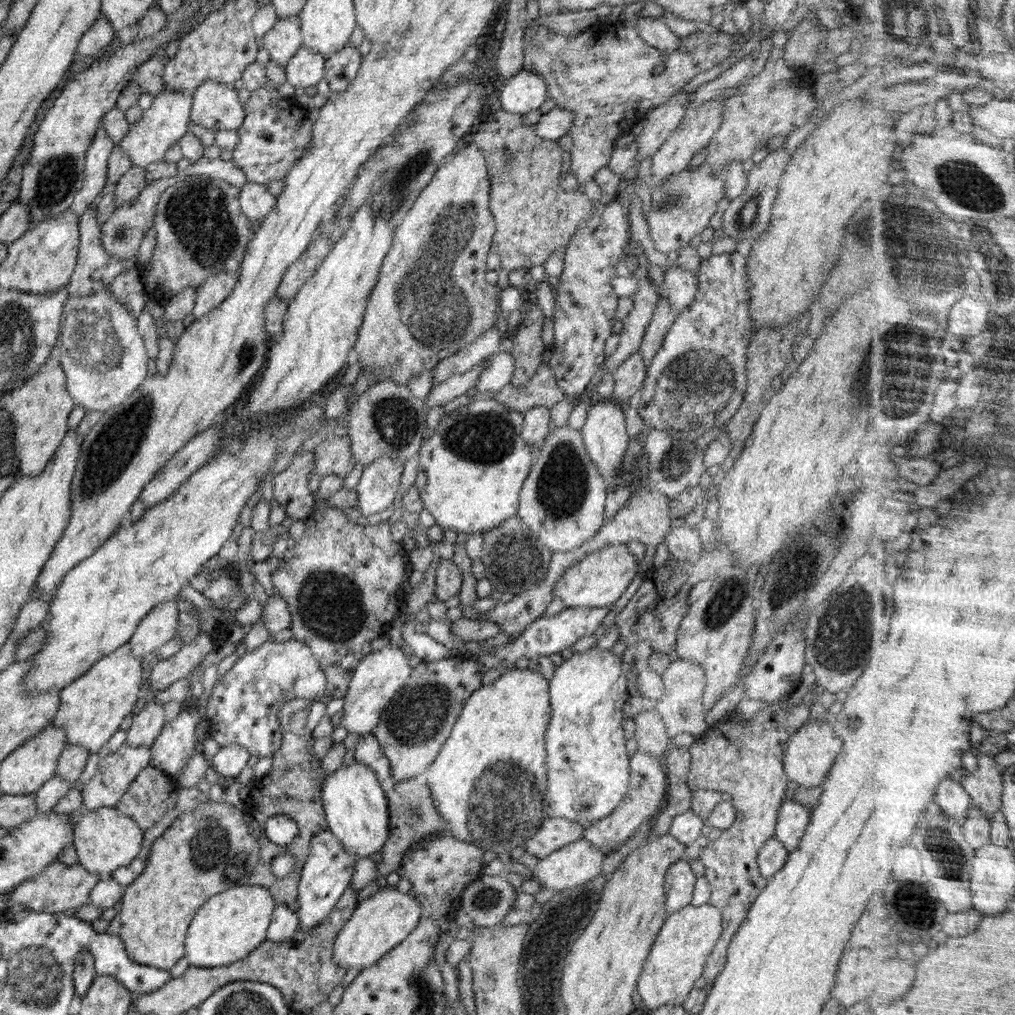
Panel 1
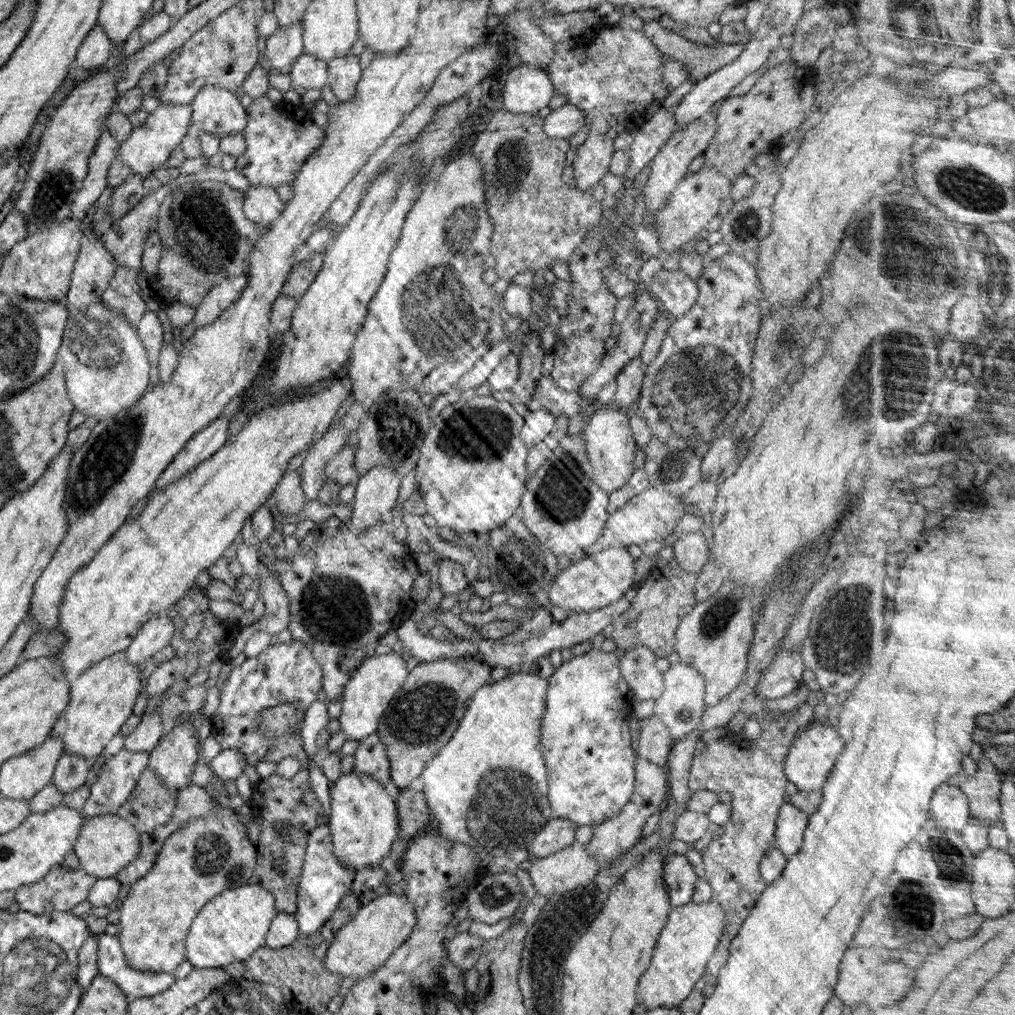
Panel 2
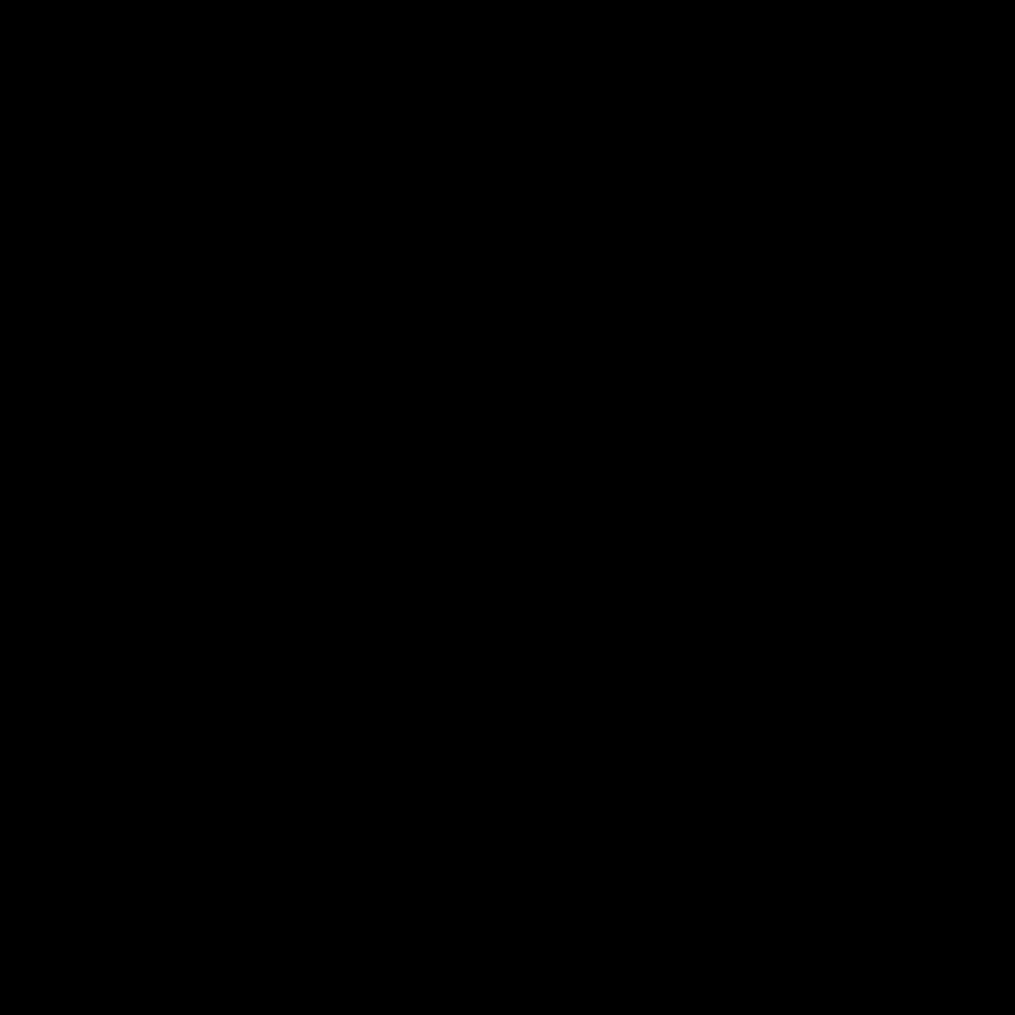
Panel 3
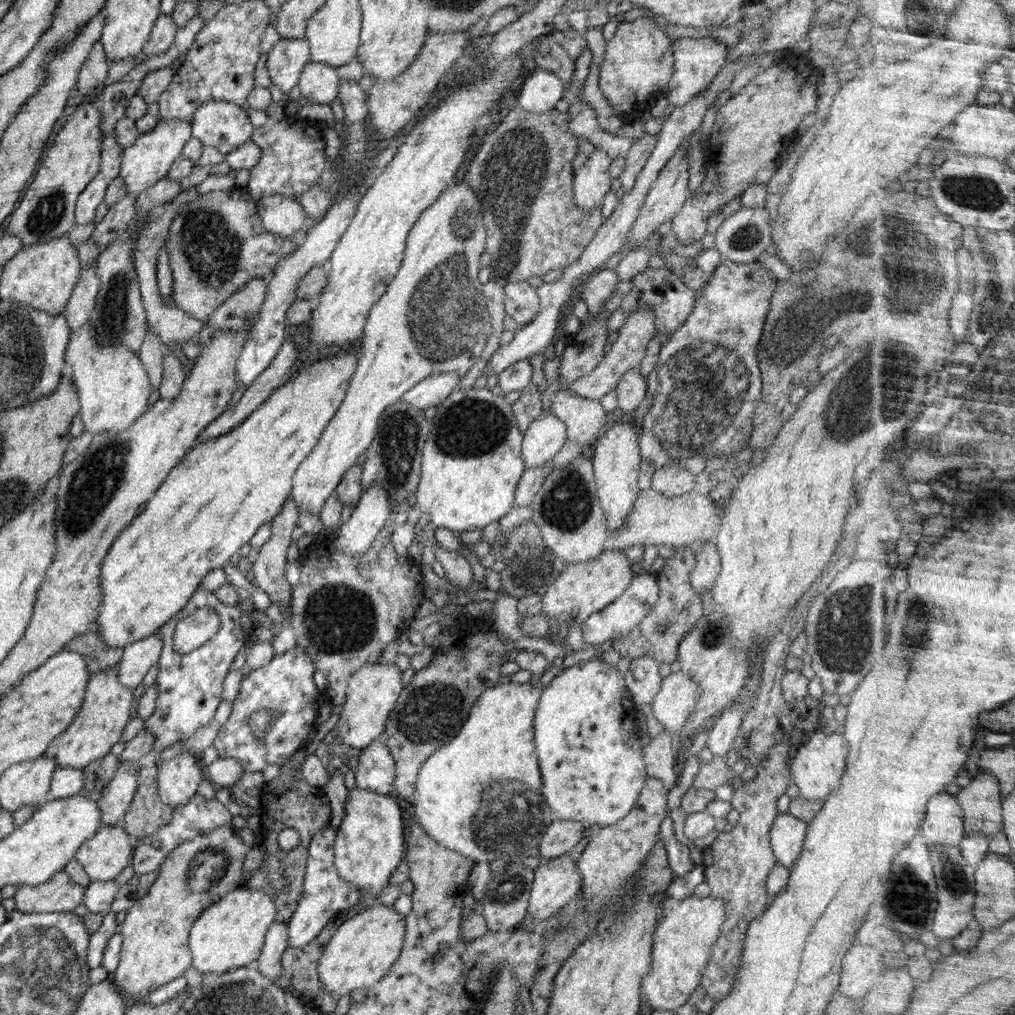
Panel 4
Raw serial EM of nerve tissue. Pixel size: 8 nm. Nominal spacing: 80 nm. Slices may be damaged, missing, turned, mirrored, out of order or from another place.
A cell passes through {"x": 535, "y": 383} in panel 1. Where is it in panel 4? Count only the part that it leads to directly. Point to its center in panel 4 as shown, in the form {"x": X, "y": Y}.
{"x": 585, "y": 421}

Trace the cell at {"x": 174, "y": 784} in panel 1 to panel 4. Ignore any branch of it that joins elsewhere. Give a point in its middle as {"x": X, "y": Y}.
{"x": 146, "y": 814}

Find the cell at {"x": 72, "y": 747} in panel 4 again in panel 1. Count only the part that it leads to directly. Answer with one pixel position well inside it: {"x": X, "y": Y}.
{"x": 92, "y": 707}

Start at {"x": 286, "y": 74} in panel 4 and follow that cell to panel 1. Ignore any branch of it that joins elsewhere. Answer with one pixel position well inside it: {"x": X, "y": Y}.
{"x": 285, "y": 38}

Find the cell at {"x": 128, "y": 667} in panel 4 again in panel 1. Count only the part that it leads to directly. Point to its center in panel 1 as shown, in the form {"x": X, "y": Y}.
{"x": 160, "y": 626}

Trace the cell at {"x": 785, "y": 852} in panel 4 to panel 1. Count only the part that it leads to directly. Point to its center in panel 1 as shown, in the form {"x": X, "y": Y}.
{"x": 794, "y": 817}

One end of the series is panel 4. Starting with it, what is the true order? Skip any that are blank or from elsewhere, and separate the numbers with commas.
4, 2, 1

